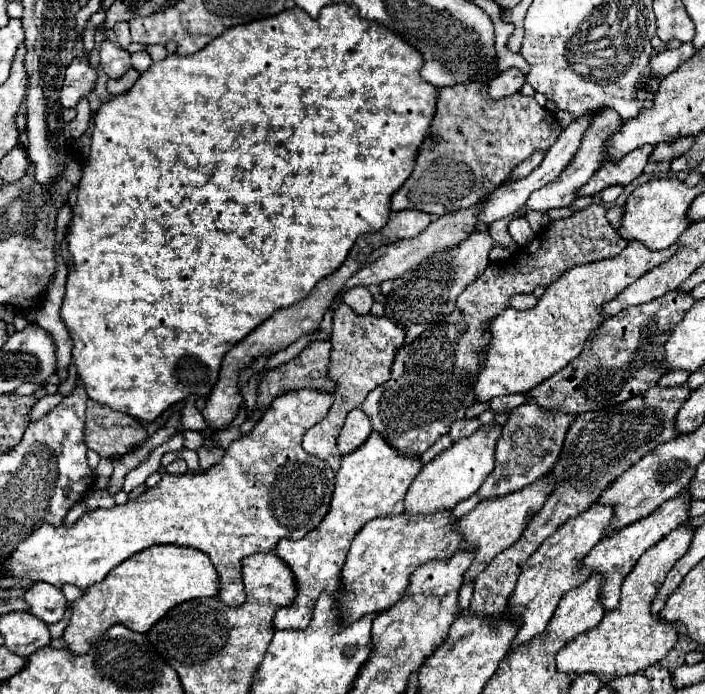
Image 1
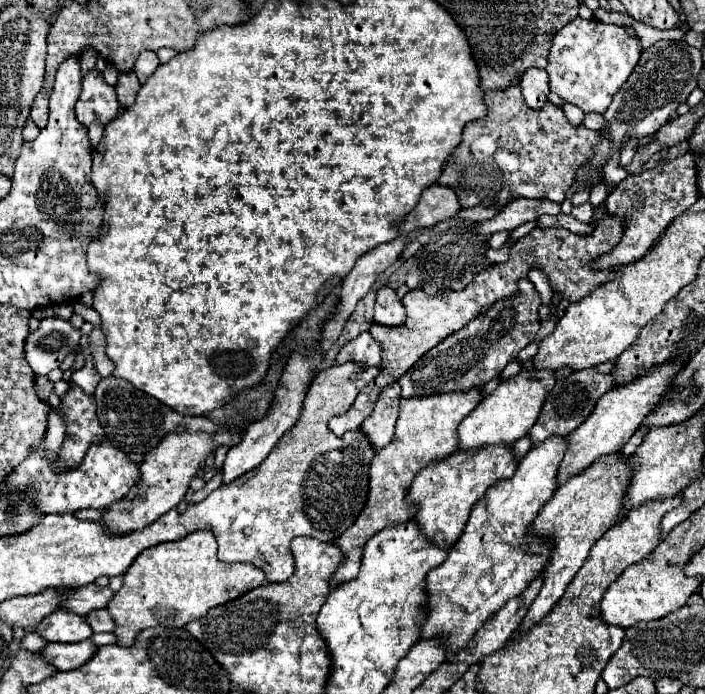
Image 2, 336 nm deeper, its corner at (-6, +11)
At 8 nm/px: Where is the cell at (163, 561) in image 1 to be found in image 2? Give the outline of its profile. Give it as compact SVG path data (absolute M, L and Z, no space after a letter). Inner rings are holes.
M196 530L176 542L164 542L154 548L144 550L126 570L122 588L110 598L106 610L114 618L114 636L118 646L130 646L136 638L136 634L142 628L150 626L164 626L164 628L182 628L190 620L200 618L208 612L208 608L224 604L228 600L234 600L242 594L246 594L252 588L258 588L266 582L264 572L258 570L254 564L226 564L216 558L216 540L212 532L208 530Z

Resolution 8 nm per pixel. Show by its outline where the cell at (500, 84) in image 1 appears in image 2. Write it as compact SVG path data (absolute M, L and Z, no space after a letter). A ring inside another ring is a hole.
M528 68L522 74L520 90L522 90L522 96L530 108L542 108L544 102L548 100L548 92L550 92L546 70Z

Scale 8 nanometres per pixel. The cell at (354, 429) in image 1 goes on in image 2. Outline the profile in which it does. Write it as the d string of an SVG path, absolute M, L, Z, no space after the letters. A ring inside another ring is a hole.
M394 382L382 390L372 414L360 426L362 434L370 440L374 450L386 446L394 436L394 424L398 418L398 400L400 386Z

